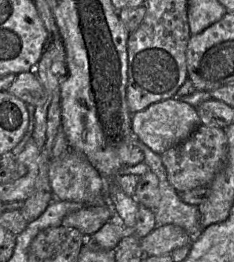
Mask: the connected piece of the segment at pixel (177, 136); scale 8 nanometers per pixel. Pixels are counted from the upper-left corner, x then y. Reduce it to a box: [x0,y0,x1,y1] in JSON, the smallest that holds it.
[131,98,201,155]

